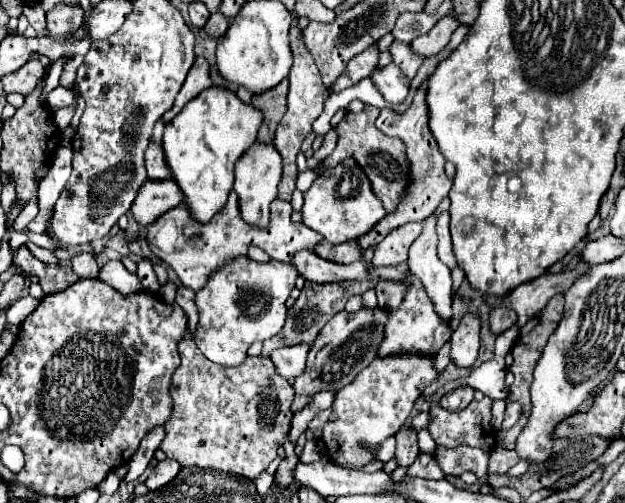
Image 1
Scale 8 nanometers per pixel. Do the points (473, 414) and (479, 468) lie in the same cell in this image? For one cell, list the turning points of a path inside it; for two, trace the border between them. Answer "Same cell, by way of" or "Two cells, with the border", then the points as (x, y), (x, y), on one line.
Two cells, with the border (438, 445), (445, 447), (446, 449), (457, 449), (459, 446), (468, 446), (484, 450), (484, 452), (490, 454)

